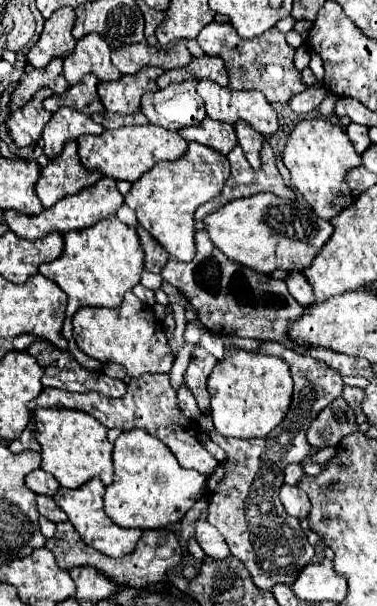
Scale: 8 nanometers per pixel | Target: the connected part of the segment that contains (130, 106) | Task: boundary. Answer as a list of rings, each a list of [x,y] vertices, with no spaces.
[[[142,68],[142,72],[136,72],[134,76],[122,76],[116,82],[100,82],[98,96],[106,112],[136,114],[140,110],[142,94],[158,90],[156,78],[162,72],[162,68]]]

